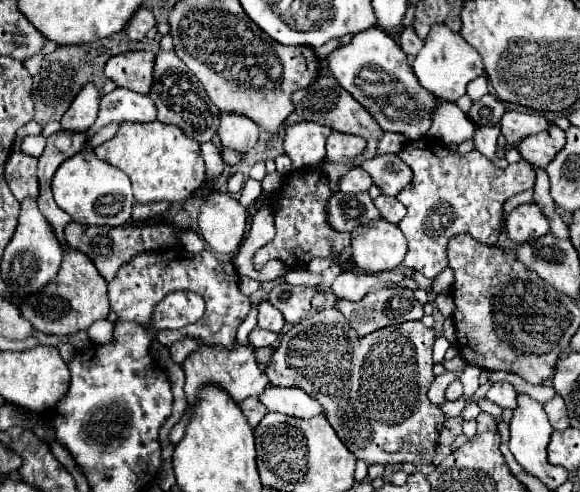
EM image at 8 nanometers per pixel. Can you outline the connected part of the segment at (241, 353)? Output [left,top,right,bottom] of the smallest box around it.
[183,343,269,405]

